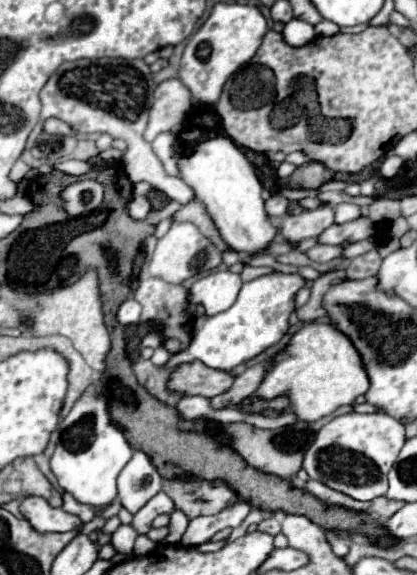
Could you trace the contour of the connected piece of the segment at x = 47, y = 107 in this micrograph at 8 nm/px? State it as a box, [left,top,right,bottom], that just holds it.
[41,58,195,206]

